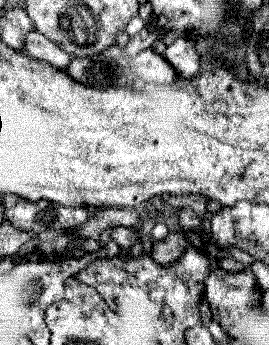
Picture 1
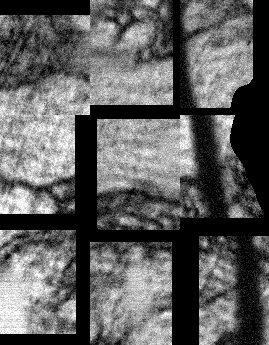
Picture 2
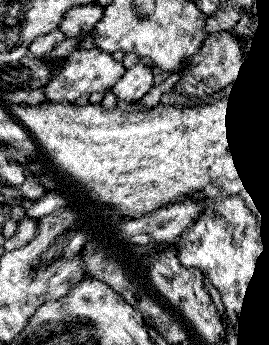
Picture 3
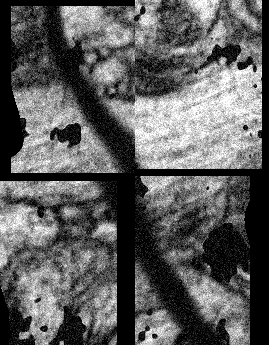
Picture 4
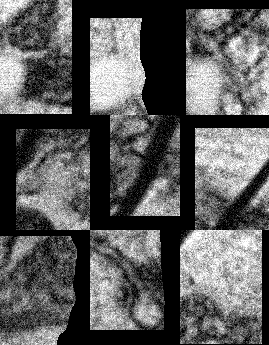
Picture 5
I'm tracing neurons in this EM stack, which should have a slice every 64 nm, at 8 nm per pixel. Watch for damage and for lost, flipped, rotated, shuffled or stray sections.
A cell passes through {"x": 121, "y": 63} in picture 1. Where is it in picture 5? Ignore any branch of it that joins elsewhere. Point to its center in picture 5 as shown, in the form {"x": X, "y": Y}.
{"x": 48, "y": 81}

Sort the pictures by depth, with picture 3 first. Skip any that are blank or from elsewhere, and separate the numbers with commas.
3, 5, 4, 2, 1

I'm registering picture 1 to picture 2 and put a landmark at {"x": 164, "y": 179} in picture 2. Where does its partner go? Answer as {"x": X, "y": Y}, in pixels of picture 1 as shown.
{"x": 141, "y": 183}

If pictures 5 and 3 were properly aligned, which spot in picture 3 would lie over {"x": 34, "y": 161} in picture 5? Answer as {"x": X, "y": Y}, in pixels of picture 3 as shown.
{"x": 66, "y": 256}

